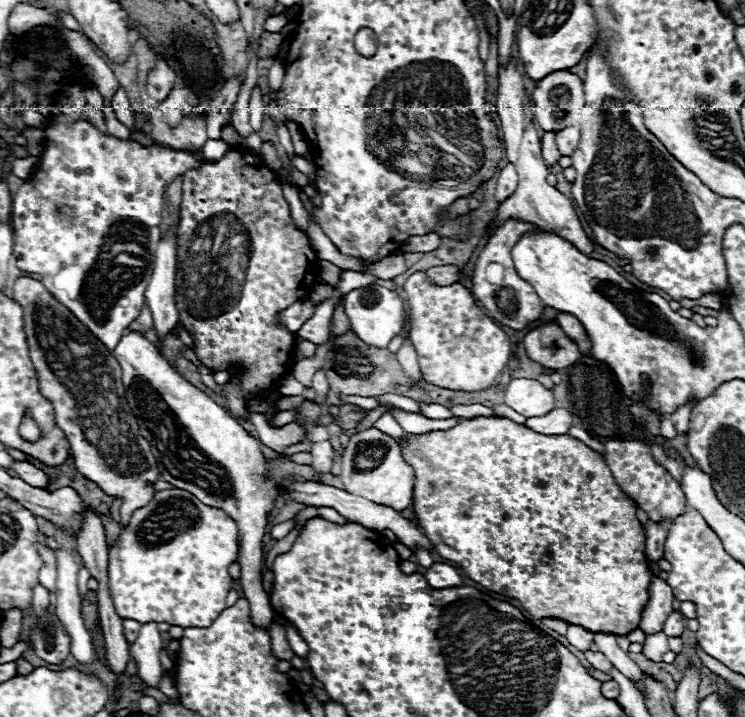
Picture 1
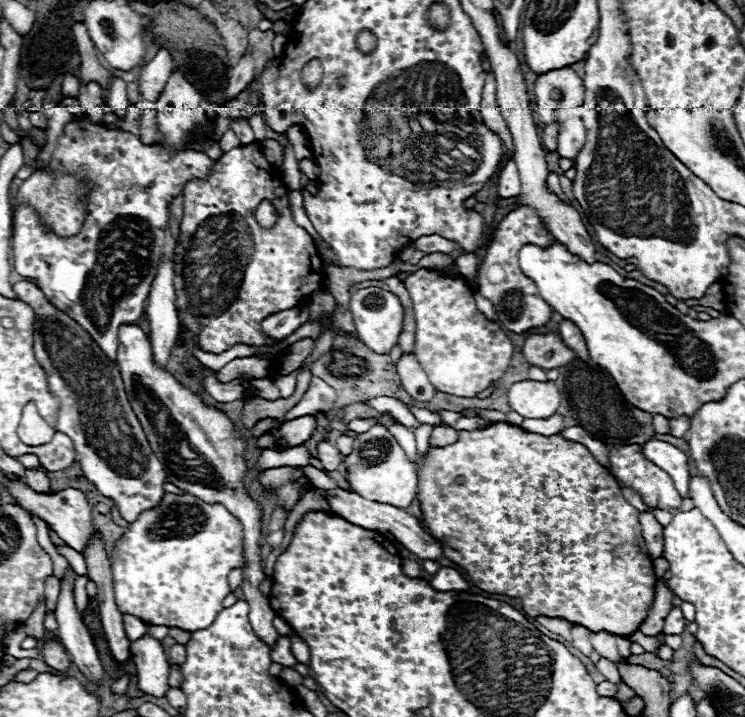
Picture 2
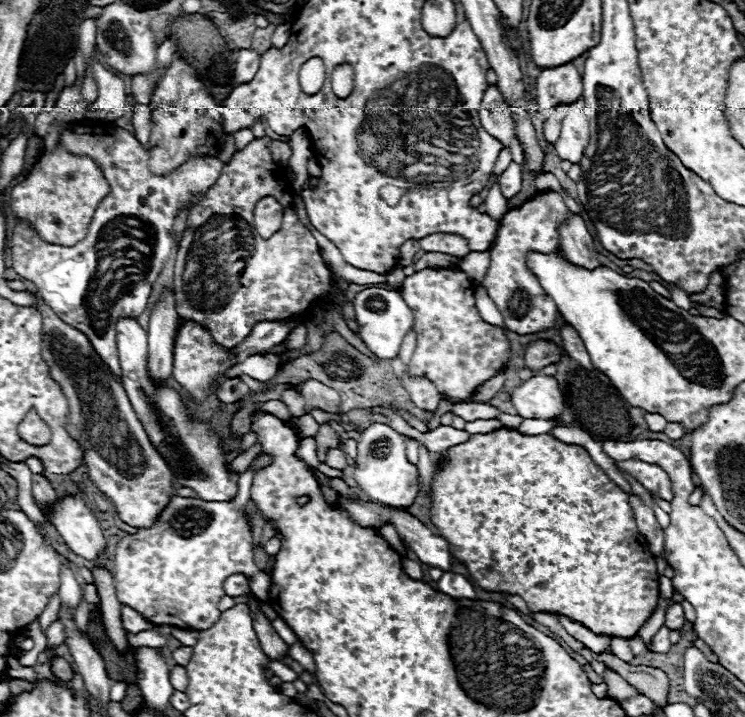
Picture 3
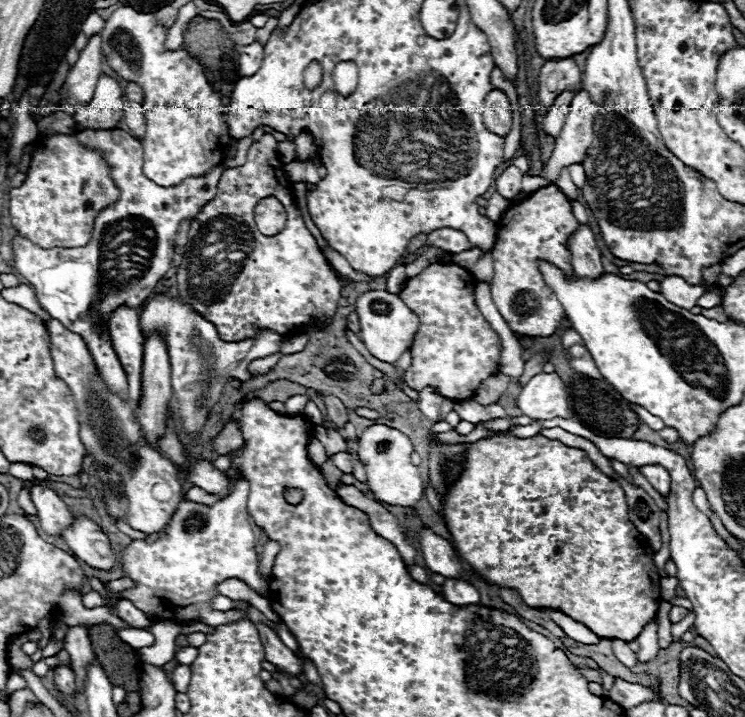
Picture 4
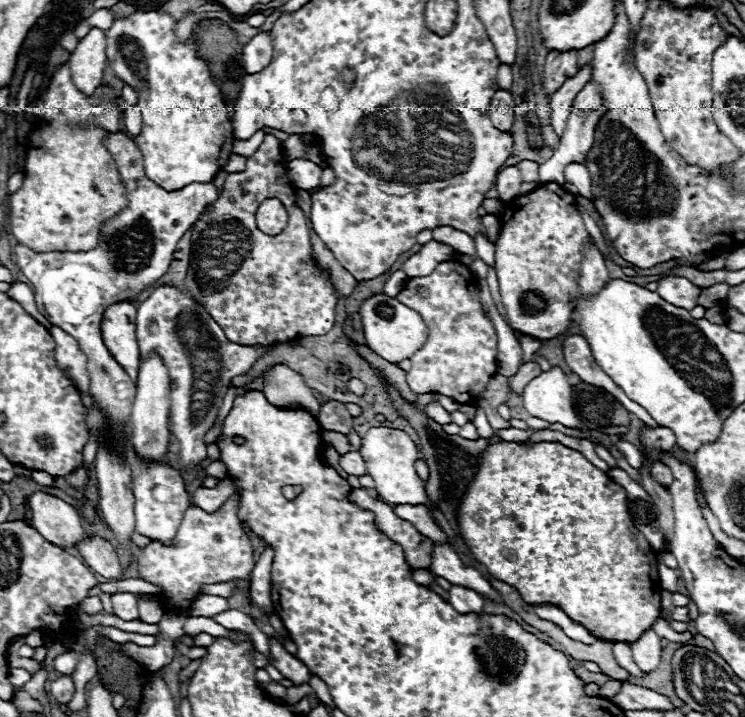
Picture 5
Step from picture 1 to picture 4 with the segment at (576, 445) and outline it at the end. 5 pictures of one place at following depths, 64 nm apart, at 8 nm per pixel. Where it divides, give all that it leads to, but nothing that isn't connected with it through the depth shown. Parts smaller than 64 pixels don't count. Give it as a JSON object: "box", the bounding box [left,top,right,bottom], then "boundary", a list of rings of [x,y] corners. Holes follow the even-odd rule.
{"box":[442,434,662,640],"boundary":[[[496,434],[490,438],[480,438],[472,442],[472,446],[464,454],[464,468],[460,476],[452,482],[452,488],[442,498],[442,520],[452,536],[454,548],[458,554],[472,566],[472,570],[488,584],[500,586],[500,588],[514,588],[522,596],[522,600],[530,608],[552,608],[560,610],[566,616],[570,616],[576,622],[582,622],[586,628],[590,628],[600,638],[620,638],[620,640],[634,640],[642,628],[658,614],[658,606],[662,602],[660,598],[660,574],[654,564],[654,550],[650,548],[648,540],[636,530],[628,516],[628,504],[626,494],[616,484],[616,480],[602,474],[580,448],[564,446],[558,440],[550,440],[544,436],[532,436],[532,438],[518,438],[512,434]]]}

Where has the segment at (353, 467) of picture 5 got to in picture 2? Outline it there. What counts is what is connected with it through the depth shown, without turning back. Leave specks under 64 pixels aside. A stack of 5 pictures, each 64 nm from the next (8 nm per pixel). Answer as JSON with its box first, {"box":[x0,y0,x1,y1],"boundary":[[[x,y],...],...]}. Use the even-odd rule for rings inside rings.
{"box":[316,442,342,470],"boundary":[[[320,442],[316,446],[316,452],[316,458],[322,462],[324,470],[338,470],[338,466],[342,464],[342,454],[330,442]]]}

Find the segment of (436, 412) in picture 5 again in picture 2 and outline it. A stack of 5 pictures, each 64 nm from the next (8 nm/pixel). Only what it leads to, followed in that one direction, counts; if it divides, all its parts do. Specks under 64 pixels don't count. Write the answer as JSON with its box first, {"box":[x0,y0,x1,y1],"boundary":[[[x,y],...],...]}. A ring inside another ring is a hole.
{"box":[398,352,434,400],"boundary":[[[414,352],[410,354],[402,354],[400,360],[398,360],[398,374],[402,378],[402,384],[404,384],[404,390],[408,394],[412,394],[416,400],[430,400],[434,396],[434,386],[428,382],[426,374],[422,372]]]}

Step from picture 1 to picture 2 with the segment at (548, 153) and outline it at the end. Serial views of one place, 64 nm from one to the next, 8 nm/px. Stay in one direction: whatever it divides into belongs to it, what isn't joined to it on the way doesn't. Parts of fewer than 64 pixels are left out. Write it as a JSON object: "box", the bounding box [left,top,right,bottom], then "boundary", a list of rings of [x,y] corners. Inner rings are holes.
{"box":[542,122,560,152],"boundary":[[[554,122],[554,124],[546,126],[544,132],[542,132],[542,144],[544,144],[544,148],[546,148],[548,152],[556,152],[556,136],[558,136],[558,128],[560,128],[560,126]]]}

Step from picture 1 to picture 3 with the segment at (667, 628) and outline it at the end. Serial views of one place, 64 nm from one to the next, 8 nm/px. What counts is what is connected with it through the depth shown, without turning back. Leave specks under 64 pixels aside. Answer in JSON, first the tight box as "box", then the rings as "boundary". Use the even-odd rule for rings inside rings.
{"box":[664,604,686,630],"boundary":[[[672,604],[666,612],[666,622],[664,622],[670,630],[682,630],[684,624],[686,624],[686,618],[684,618],[684,610],[680,604]]]}

